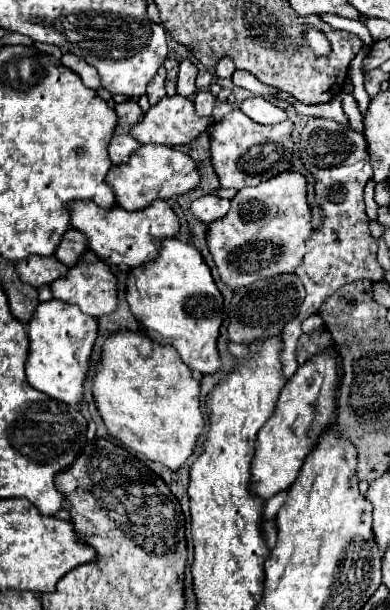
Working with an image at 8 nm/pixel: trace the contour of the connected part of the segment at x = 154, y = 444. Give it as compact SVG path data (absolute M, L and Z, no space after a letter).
M120 331L104 343L102 361L96 367L94 377L94 399L96 407L112 437L128 445L130 449L142 453L150 461L158 461L172 471L178 471L186 459L194 453L198 437L204 431L204 415L200 411L200 381L182 363L178 353L170 347L158 345L148 337Z

